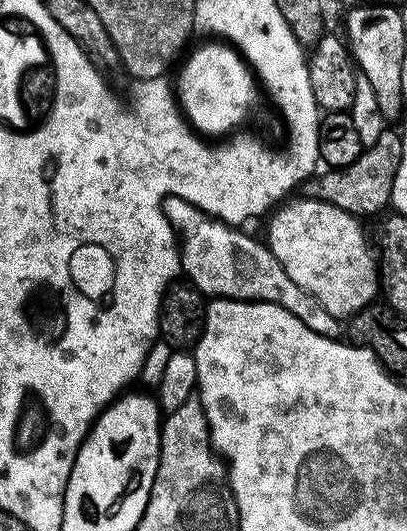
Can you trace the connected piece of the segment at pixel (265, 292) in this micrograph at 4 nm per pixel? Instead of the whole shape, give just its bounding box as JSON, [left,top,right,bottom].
[163,196,340,337]

